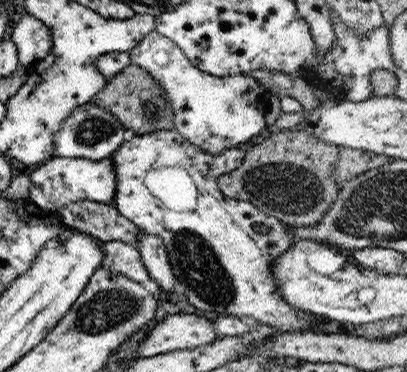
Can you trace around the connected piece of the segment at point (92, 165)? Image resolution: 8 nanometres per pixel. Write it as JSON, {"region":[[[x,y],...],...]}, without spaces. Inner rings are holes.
{"region":[[[55,157],[36,167],[29,178],[31,184],[28,199],[47,212],[56,212],[61,205],[85,200],[113,205],[117,179],[115,179],[114,162],[110,158],[92,161]]]}

